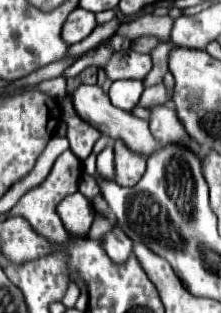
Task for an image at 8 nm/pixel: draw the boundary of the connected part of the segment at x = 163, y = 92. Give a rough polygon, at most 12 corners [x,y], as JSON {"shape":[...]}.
{"shape":[[160,82],[144,90],[140,106],[170,102],[170,92]]}

